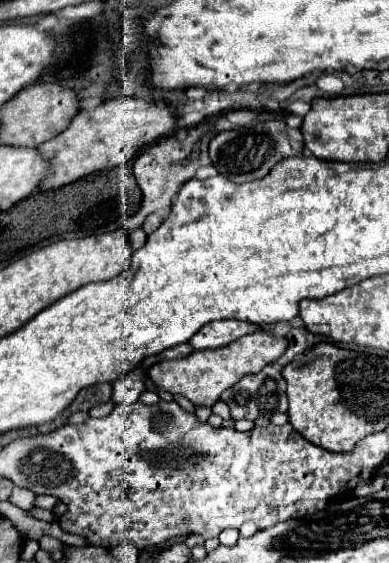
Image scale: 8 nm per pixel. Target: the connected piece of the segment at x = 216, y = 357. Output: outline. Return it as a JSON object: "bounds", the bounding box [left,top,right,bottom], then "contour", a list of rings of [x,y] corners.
{"bounds":[149,329,287,407],"contour":[[[259,329],[251,335],[245,335],[237,341],[233,341],[231,345],[221,347],[221,349],[193,351],[185,359],[161,361],[161,363],[157,363],[149,369],[149,377],[157,387],[161,387],[161,389],[165,389],[173,395],[179,393],[179,395],[187,397],[193,405],[211,407],[225,389],[229,389],[231,385],[241,381],[245,375],[257,373],[265,365],[277,361],[285,353],[285,349],[287,349],[287,339],[285,337],[275,337],[273,333],[267,333],[265,329]]]}

